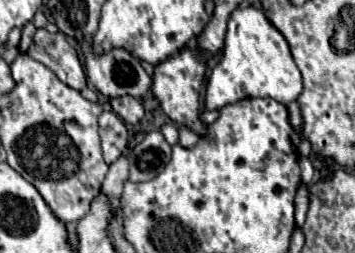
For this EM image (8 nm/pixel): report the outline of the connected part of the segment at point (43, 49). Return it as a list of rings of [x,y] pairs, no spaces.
[[[39,28],[33,36],[33,44],[29,46],[27,54],[37,62],[45,64],[51,72],[55,72],[55,76],[63,84],[75,90],[83,90],[87,86],[77,50],[61,32],[51,34],[45,28]]]

